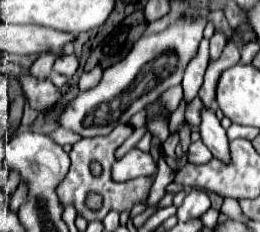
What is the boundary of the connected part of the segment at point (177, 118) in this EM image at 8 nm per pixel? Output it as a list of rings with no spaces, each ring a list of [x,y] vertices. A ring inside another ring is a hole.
[[[183,99],[179,107],[176,109],[174,113],[172,113],[170,117],[169,130],[171,135],[177,133],[178,126],[183,122],[183,120],[185,120],[185,116],[184,116],[185,106],[186,106],[186,102]]]

